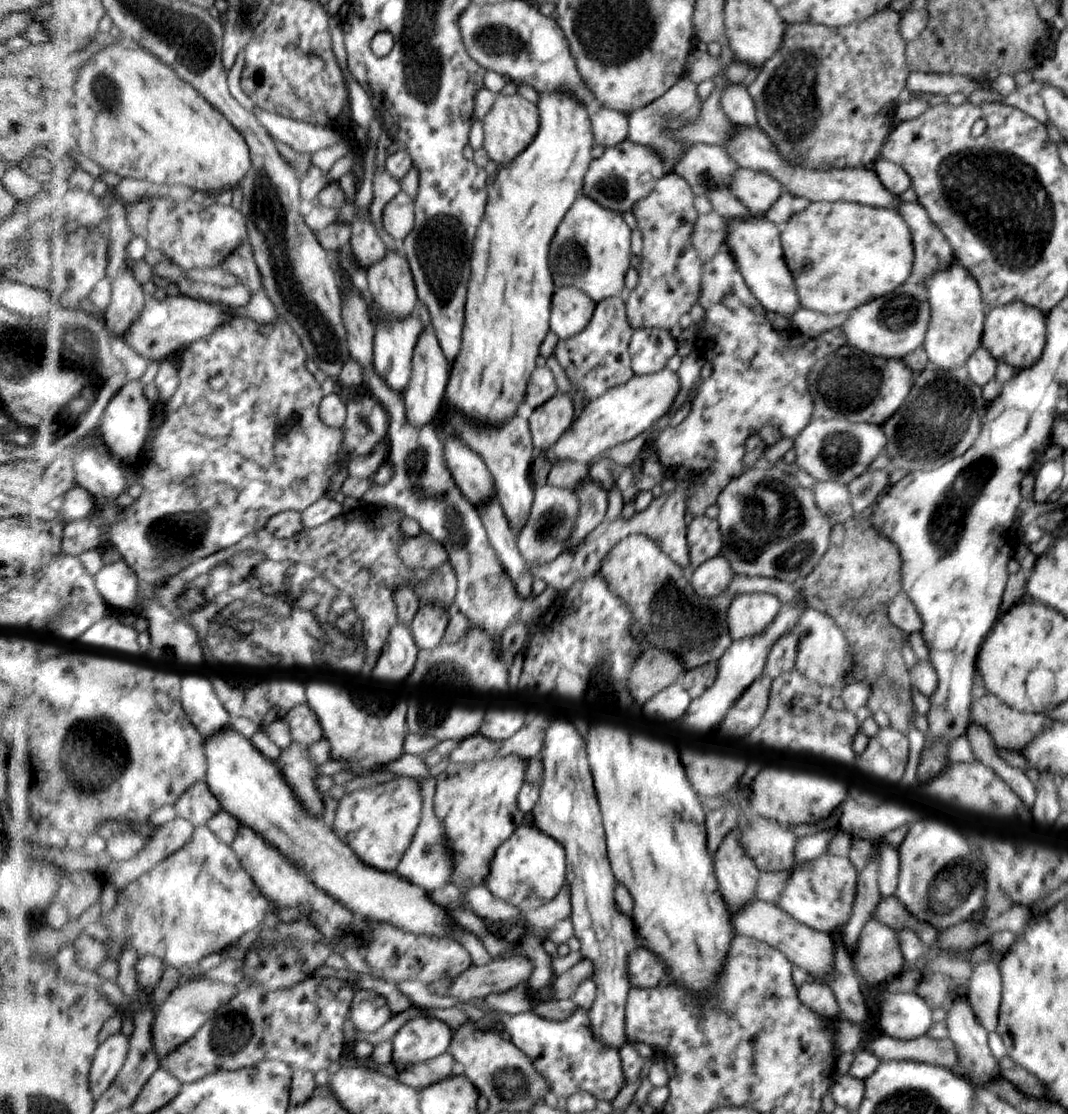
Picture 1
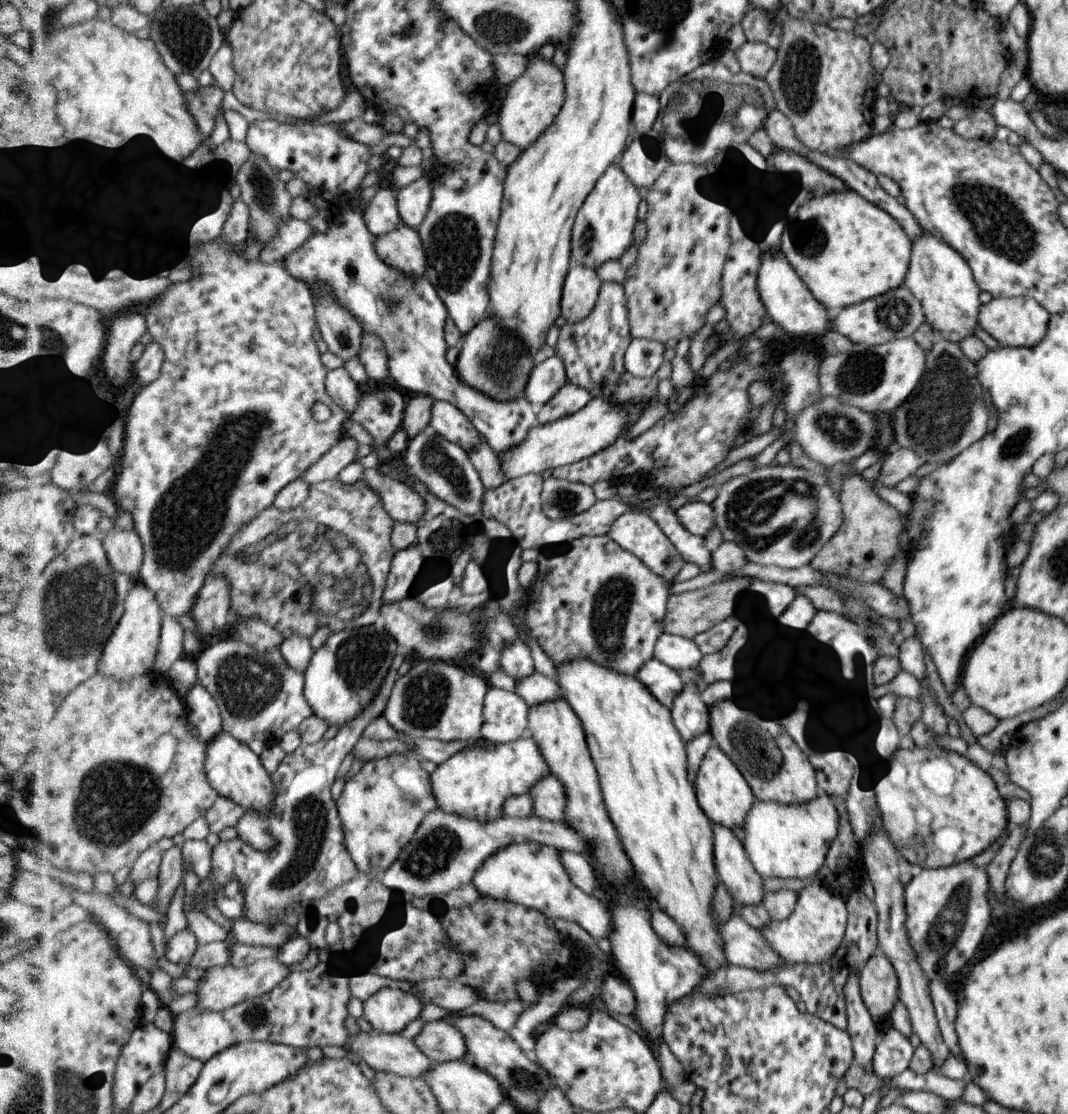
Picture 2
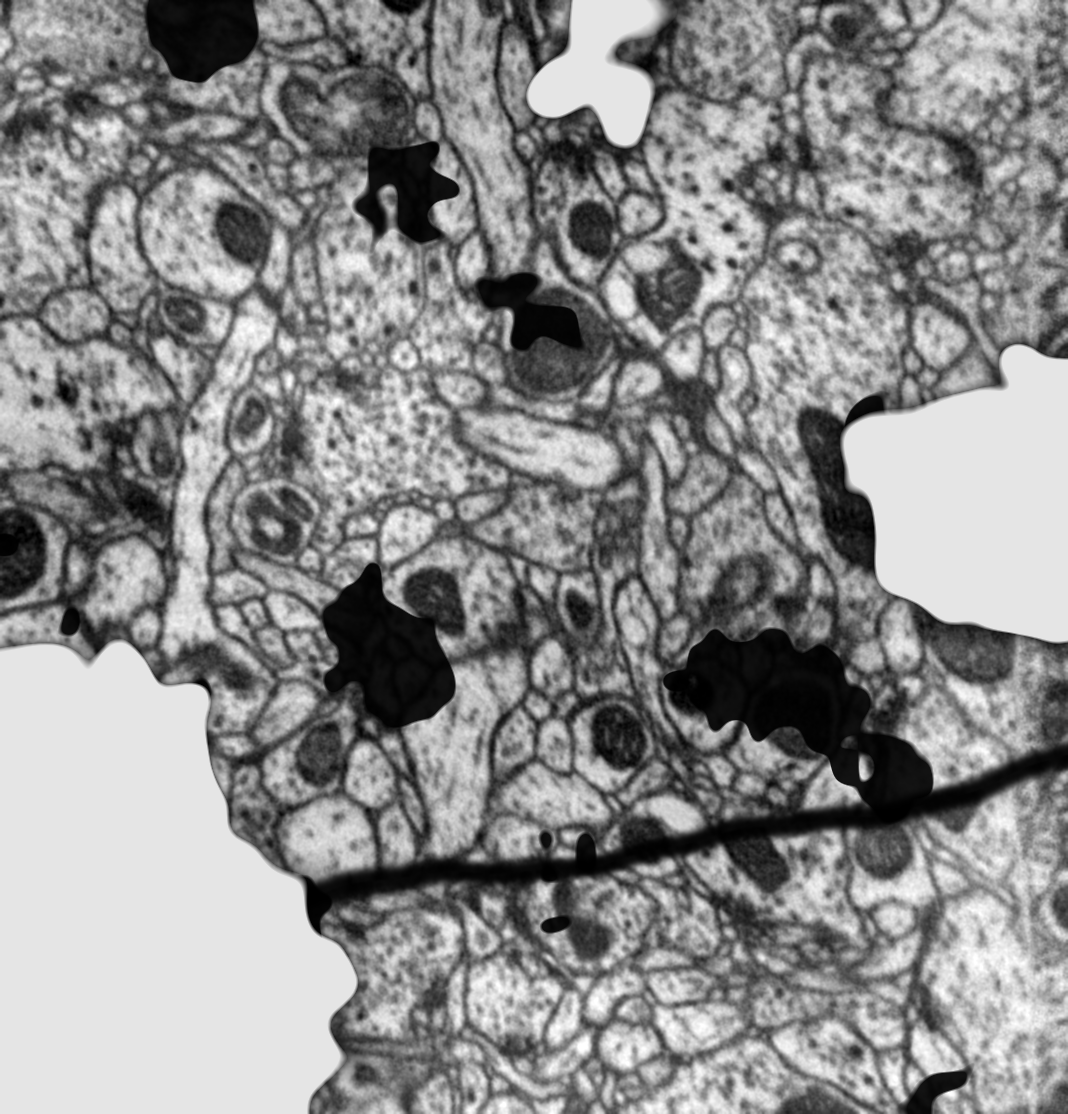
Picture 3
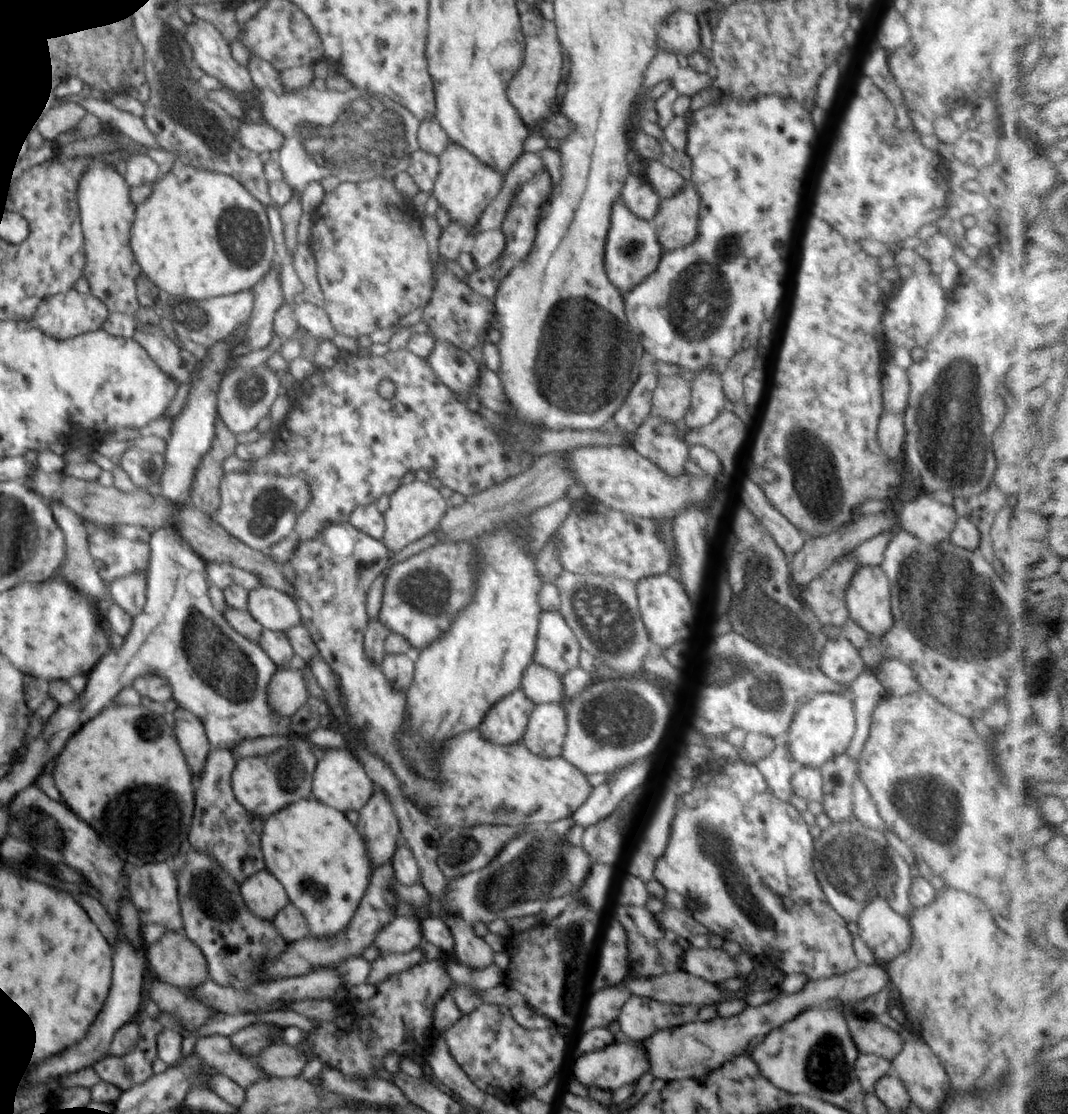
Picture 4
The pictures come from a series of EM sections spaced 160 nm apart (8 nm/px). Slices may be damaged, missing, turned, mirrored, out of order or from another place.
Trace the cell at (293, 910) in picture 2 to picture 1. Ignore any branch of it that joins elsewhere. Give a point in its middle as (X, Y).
(299, 773)

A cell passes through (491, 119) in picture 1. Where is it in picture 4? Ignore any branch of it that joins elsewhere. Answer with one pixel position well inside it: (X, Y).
(532, 91)

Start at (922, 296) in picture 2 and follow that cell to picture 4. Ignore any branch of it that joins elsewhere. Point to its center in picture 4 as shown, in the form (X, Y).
(106, 211)

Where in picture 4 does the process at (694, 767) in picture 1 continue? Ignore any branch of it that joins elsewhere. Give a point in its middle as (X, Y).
(341, 781)

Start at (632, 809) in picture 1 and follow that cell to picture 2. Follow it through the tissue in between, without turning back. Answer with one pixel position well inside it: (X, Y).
(664, 830)

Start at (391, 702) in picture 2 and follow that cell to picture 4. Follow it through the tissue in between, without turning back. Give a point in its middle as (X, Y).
(616, 723)

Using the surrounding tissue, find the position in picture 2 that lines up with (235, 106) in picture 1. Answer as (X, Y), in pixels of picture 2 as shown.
(225, 104)

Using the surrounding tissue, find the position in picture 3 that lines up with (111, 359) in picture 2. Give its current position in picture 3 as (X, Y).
(952, 385)

